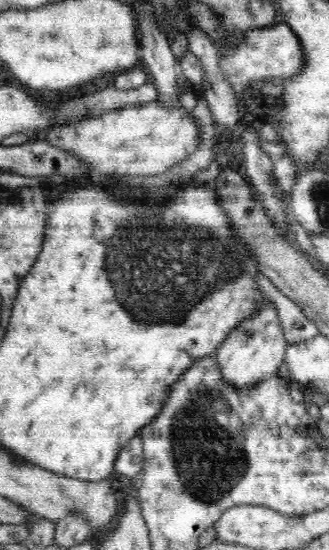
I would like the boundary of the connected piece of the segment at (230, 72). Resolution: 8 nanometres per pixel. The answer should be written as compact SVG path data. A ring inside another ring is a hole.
M286 24L271 27L250 28L248 32L243 32L242 44L233 49L219 50L220 68L237 96L256 80L266 81L274 77L287 80L297 75L303 67L304 51L294 31Z

